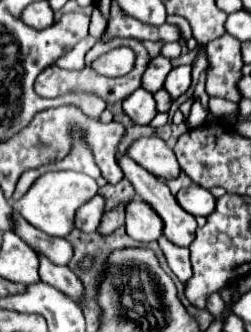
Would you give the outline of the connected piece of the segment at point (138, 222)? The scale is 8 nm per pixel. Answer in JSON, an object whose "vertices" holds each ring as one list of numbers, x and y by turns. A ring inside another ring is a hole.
{"vertices":[[133,199,127,205,125,231,135,241,149,243,149,241,157,241,163,235,163,223,147,203,143,203,141,199]]}

